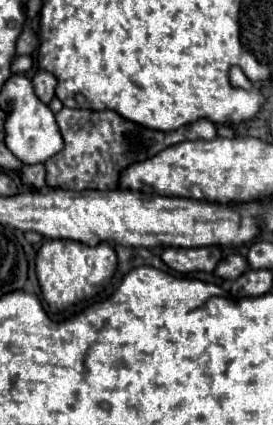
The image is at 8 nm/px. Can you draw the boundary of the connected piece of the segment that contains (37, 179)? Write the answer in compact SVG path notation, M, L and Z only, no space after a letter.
M37 163L37 165L21 165L19 177L21 177L23 185L35 187L35 189L45 187L45 167L41 163Z

